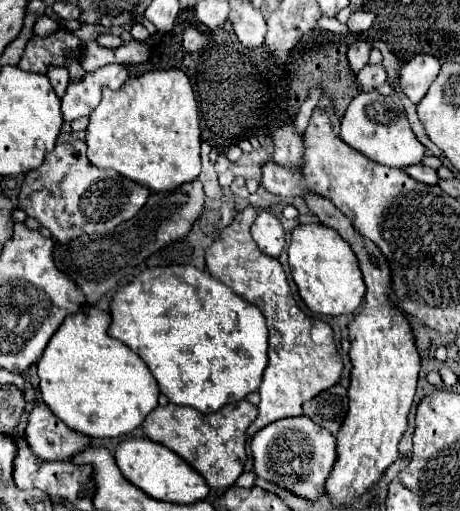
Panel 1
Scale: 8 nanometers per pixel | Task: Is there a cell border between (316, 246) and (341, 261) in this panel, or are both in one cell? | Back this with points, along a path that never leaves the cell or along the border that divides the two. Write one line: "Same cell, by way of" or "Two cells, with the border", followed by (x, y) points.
Same cell, by way of (341, 260)

